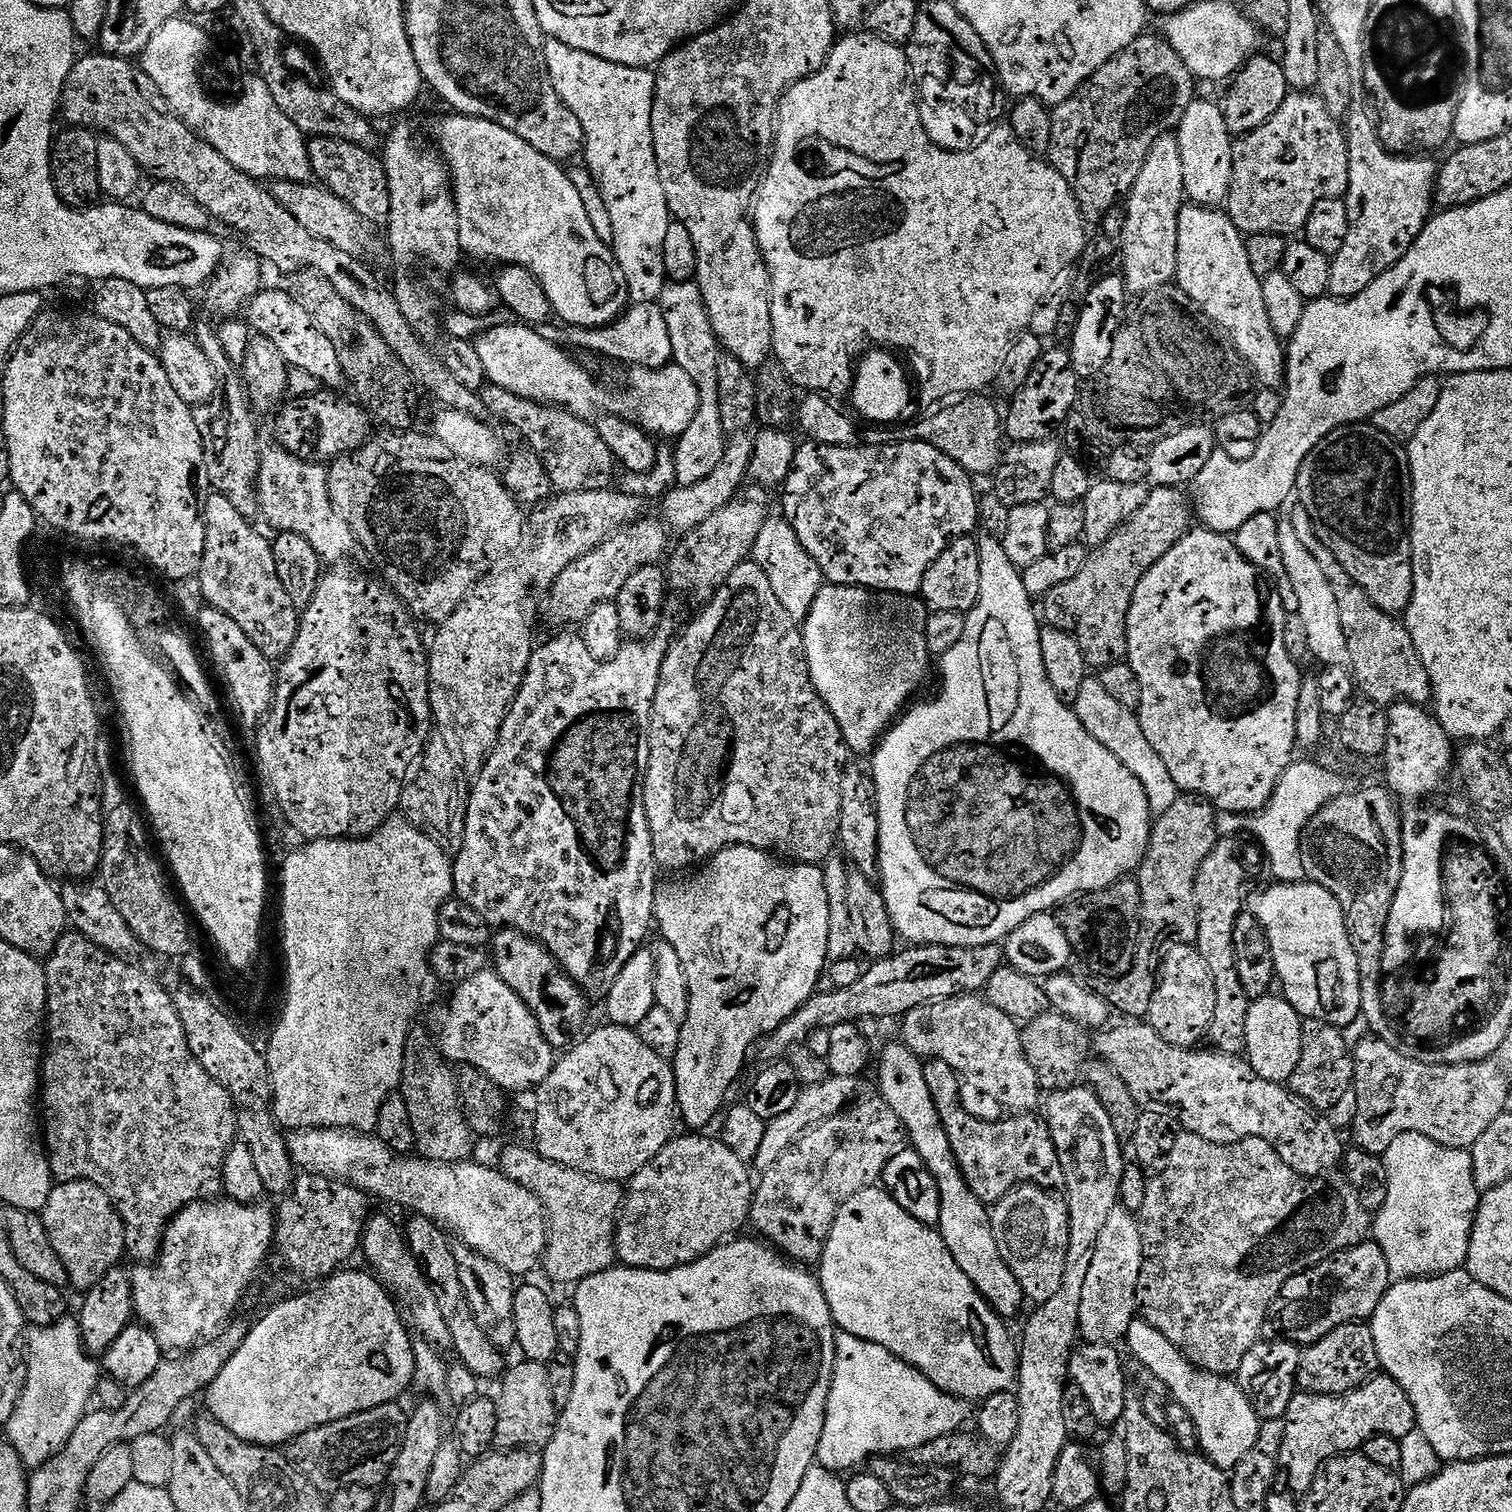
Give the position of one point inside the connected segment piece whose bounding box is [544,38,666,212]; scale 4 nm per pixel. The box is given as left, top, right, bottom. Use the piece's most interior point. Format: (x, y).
(605, 96)

